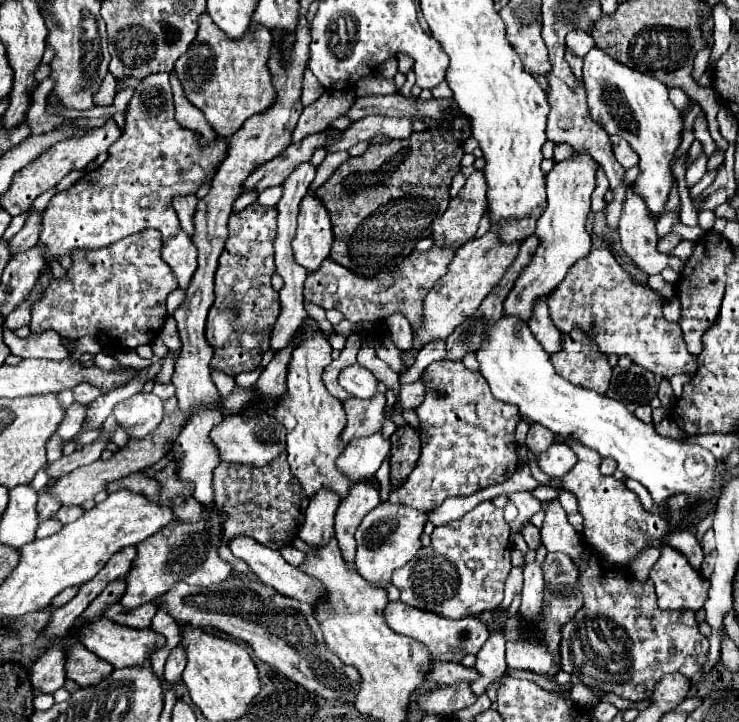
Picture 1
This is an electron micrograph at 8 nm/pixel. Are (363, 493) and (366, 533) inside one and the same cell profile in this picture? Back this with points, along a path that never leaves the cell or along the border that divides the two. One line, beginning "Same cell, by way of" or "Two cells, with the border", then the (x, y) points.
Two cells, with the border (356, 571), (354, 563), (357, 549), (355, 540), (356, 529), (361, 525), (363, 518), (373, 508), (377, 508), (380, 503)

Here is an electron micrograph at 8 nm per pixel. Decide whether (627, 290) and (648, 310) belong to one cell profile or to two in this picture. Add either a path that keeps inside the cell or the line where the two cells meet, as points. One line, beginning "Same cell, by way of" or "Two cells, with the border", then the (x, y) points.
Same cell, by way of (640, 309)

